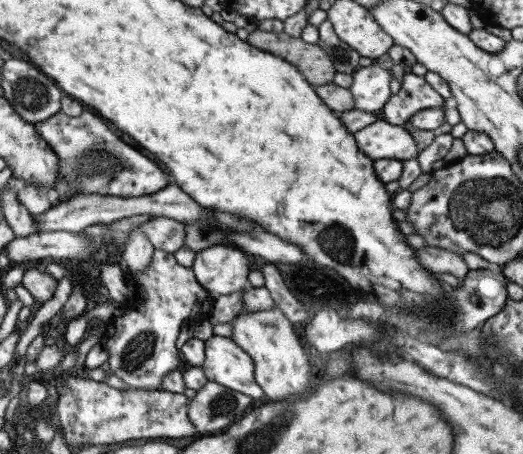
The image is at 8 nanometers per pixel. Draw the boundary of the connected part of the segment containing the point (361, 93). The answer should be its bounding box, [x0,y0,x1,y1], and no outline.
[349,60,392,116]

